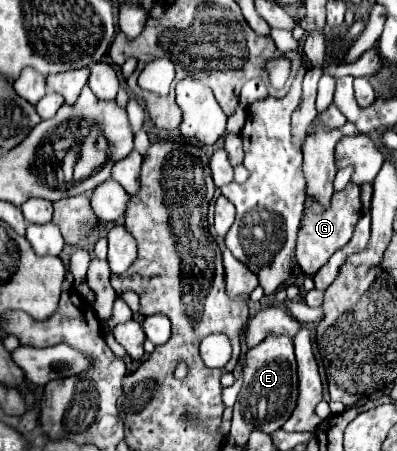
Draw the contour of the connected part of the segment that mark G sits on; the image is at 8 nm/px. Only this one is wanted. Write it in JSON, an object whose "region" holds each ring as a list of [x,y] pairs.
{"region":[[[352,182],[344,190],[334,192],[328,208],[320,208],[320,204],[316,204],[314,200],[308,202],[308,212],[302,218],[300,232],[298,232],[298,246],[296,246],[296,264],[306,276],[314,276],[336,250],[348,244],[356,228],[356,222],[360,218],[360,210],[362,210],[360,186]]]}

